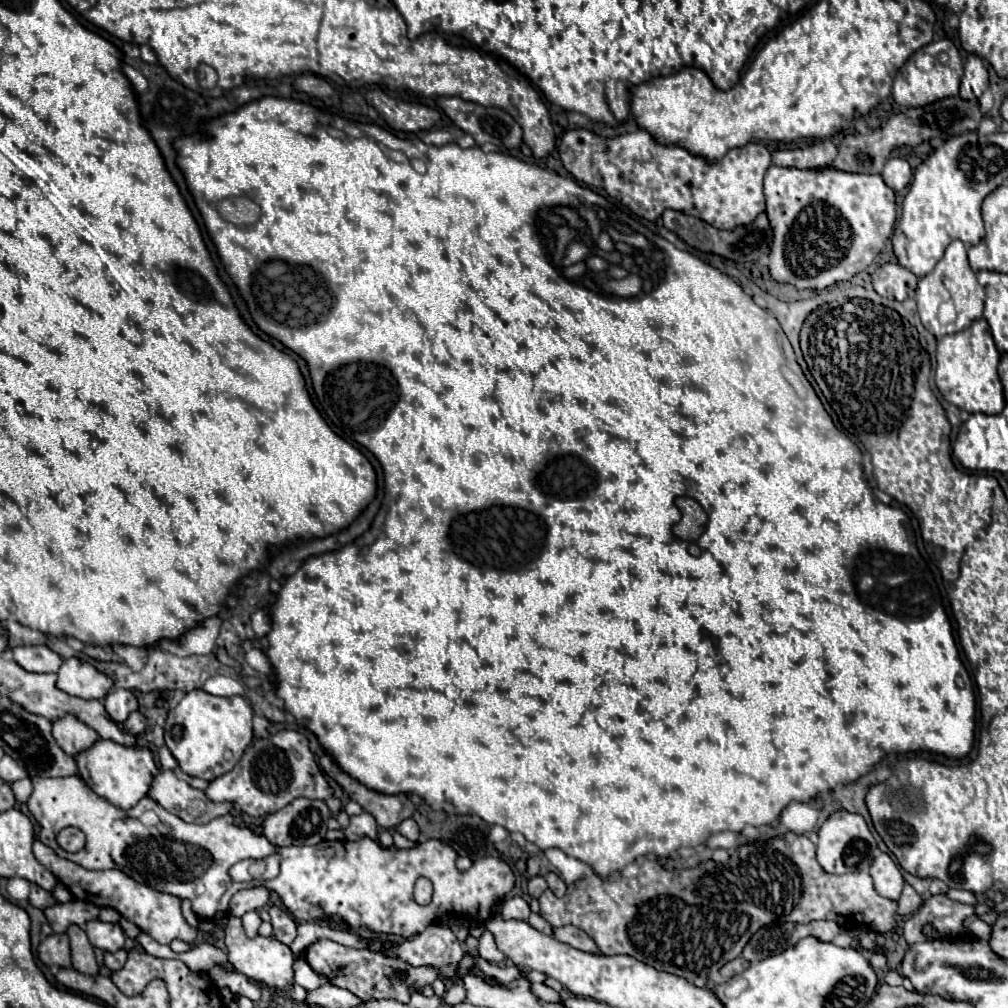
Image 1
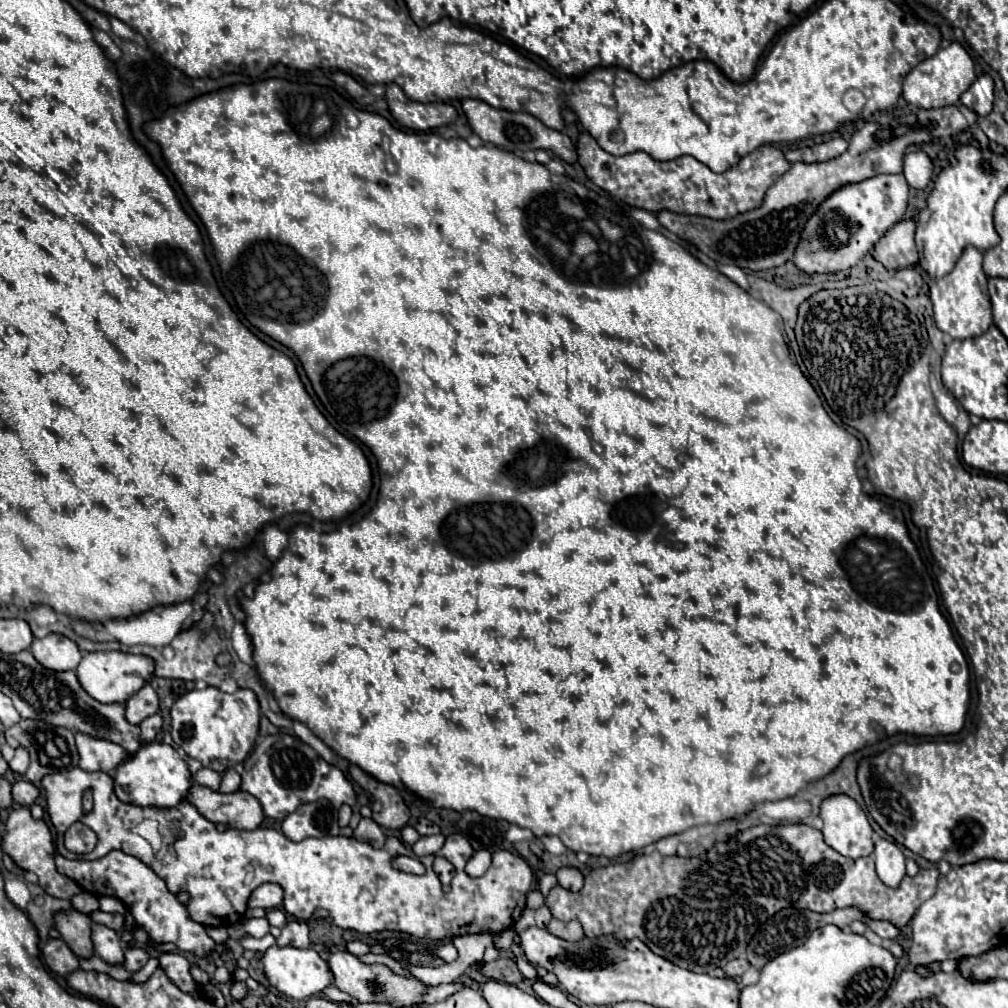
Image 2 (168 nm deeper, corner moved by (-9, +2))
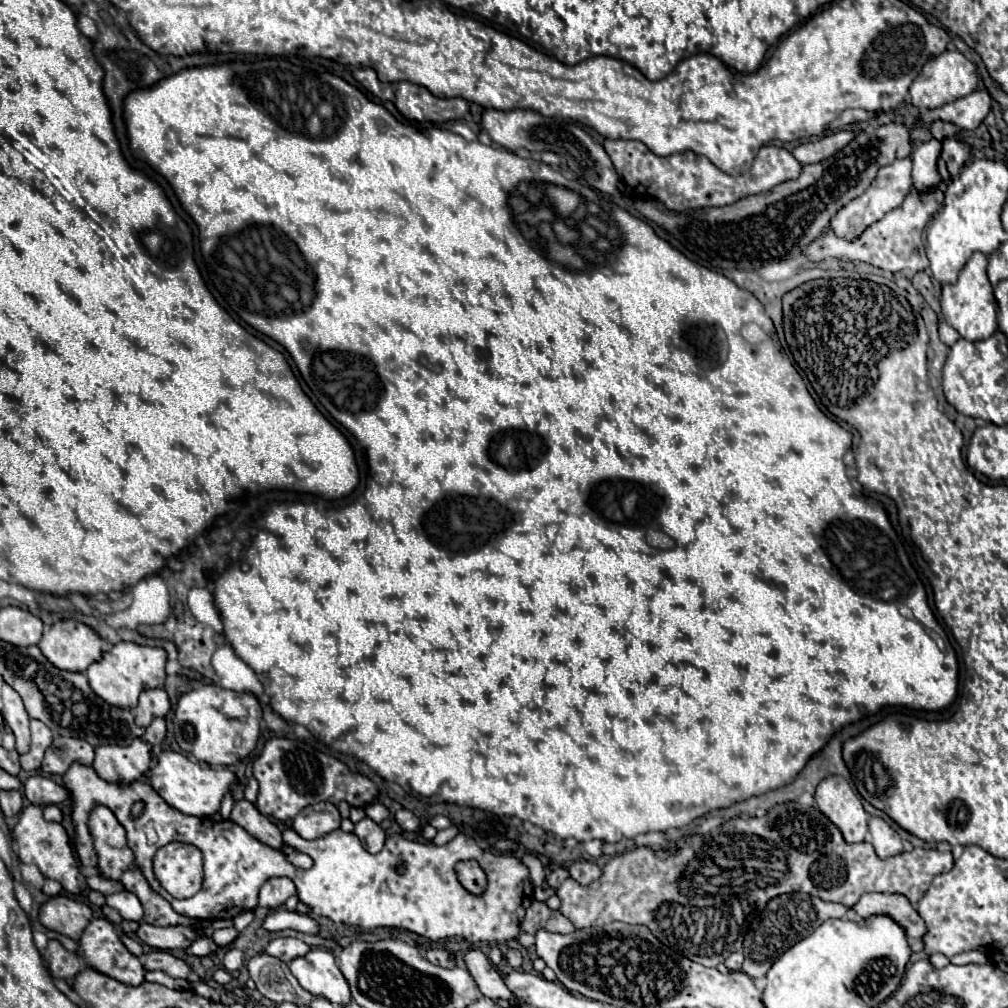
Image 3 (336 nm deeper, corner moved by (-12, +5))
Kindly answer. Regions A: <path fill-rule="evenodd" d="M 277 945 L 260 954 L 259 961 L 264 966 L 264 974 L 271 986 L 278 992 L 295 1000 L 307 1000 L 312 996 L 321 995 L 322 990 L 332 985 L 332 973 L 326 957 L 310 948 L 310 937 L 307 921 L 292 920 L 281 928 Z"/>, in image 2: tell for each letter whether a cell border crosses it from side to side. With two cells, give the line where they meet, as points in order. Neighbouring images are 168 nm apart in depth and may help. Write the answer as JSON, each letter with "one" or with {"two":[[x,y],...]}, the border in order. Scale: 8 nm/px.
{"A":{"two":[[276,945],[288,944],[296,947],[309,947]]}}

